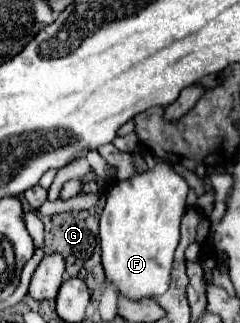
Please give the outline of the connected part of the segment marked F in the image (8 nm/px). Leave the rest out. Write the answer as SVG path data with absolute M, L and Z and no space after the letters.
M156 164L152 170L136 174L128 180L120 180L114 188L110 188L104 212L100 216L100 244L104 274L116 286L118 294L130 300L142 300L158 298L168 290L174 250L180 242L180 220L186 210L188 190L188 182L166 164Z

